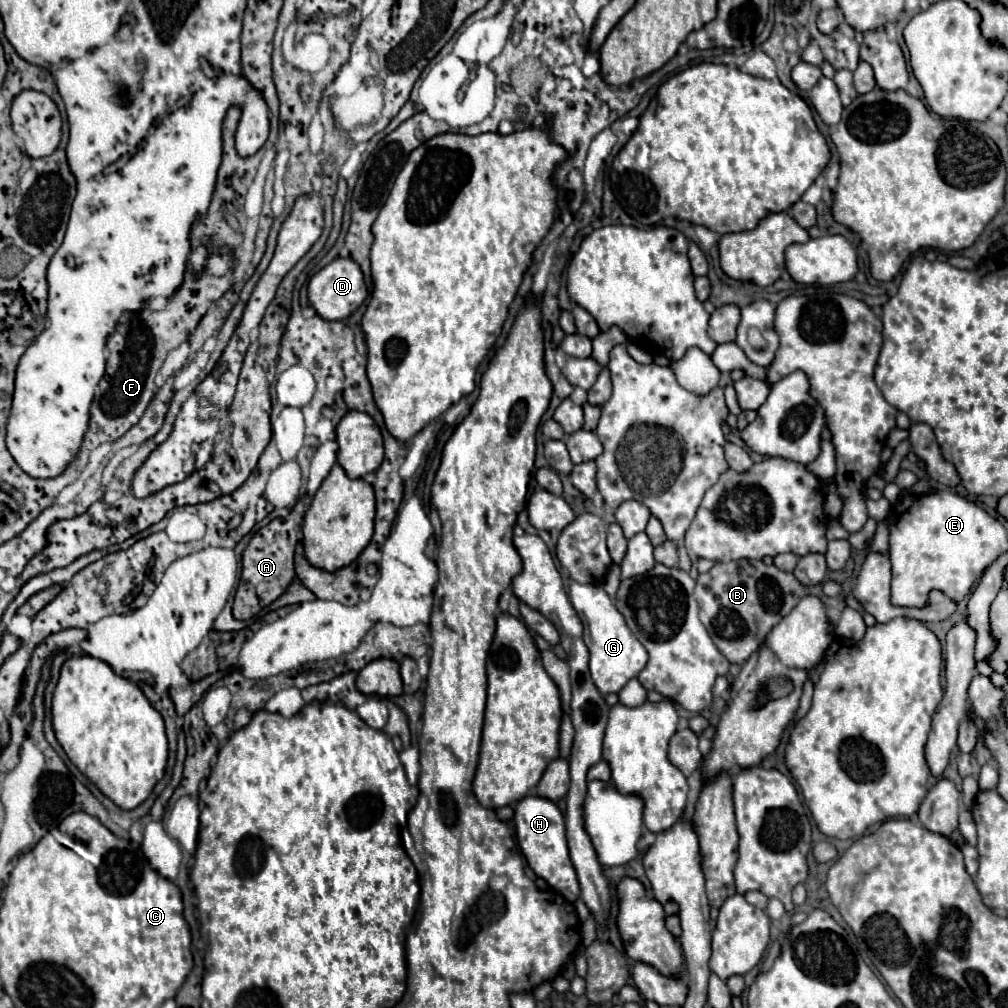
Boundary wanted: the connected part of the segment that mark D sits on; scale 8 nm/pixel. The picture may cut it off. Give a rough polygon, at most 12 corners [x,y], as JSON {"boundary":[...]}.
{"boundary":[[336,258],[308,284],[324,320],[344,320],[366,300],[364,274]]}

